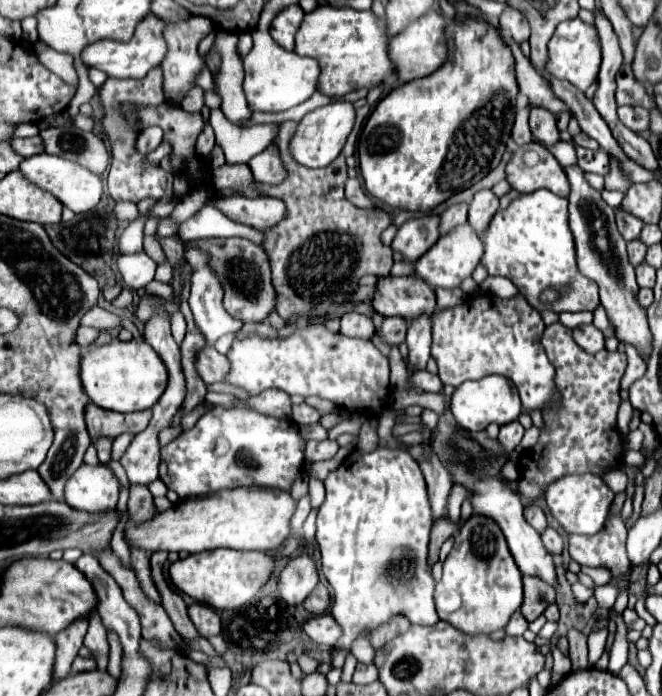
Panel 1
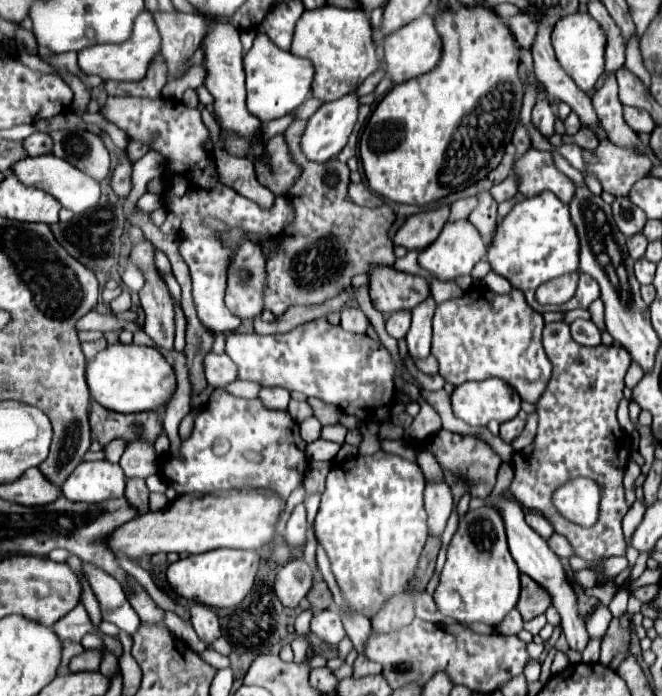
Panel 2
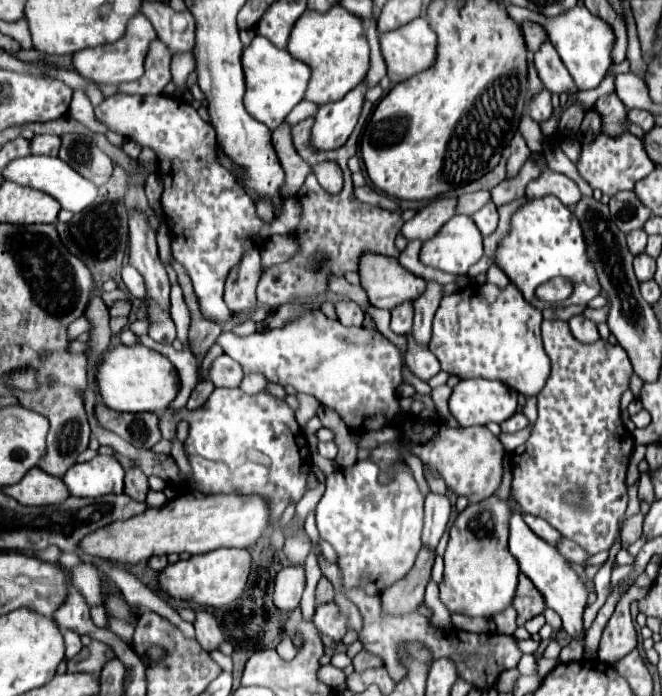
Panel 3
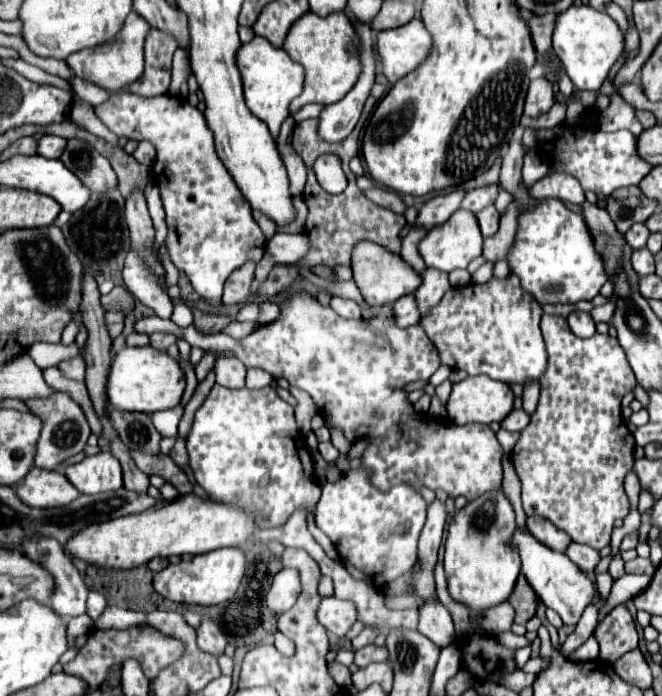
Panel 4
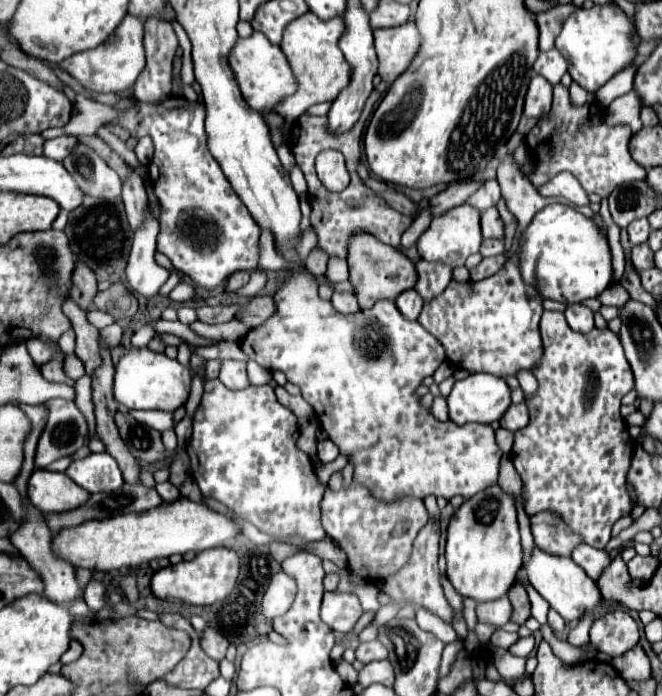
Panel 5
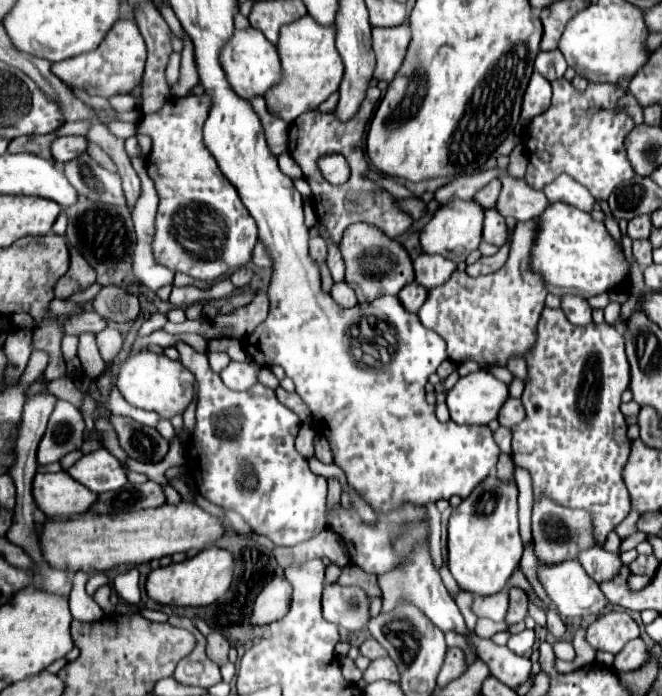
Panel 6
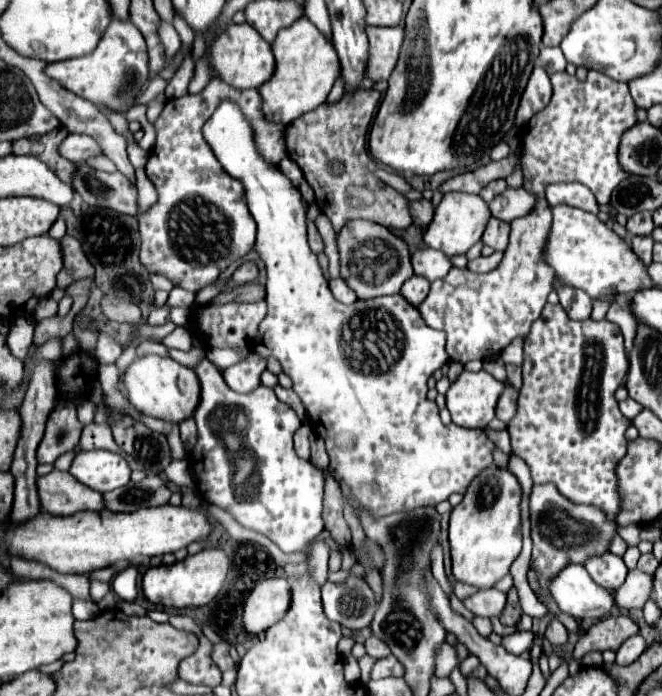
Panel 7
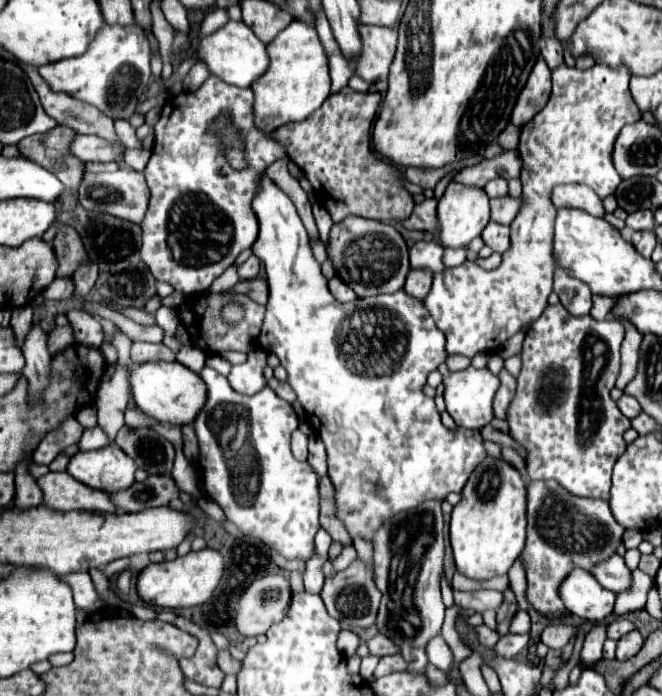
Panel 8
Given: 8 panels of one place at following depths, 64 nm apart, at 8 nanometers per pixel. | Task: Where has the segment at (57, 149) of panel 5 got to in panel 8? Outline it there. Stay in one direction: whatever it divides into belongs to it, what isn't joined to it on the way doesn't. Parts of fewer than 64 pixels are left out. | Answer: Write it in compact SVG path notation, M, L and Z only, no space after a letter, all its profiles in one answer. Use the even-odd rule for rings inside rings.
M76 134L70 146L70 154L80 158L82 162L112 162L118 156L118 148L98 136Z

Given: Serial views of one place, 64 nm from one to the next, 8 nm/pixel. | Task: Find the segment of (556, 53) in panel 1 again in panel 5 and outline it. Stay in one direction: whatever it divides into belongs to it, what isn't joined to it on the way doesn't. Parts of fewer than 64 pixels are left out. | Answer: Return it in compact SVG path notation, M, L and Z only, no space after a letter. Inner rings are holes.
M590 6L574 10L564 20L562 30L556 36L556 50L568 60L568 74L572 76L572 80L578 82L590 94L594 94L618 70L634 62L636 50L630 42L632 28L634 24L616 6Z

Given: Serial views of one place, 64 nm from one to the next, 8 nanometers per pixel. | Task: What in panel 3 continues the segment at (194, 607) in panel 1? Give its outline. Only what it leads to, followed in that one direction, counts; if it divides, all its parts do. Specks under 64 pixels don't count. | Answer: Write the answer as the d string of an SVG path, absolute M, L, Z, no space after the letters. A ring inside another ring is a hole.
M196 608L196 620L194 620L194 628L196 628L196 640L204 650L216 650L218 644L224 640L220 626L214 618L214 614Z

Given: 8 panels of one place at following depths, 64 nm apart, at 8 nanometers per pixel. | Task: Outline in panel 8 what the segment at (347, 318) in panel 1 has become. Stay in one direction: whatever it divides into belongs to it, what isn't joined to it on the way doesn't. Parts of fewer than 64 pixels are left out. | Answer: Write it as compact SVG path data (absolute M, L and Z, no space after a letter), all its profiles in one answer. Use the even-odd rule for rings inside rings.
M334 276L334 278L328 282L328 286L330 286L332 296L334 296L338 302L352 302L352 300L356 300L356 294L354 294L338 276Z

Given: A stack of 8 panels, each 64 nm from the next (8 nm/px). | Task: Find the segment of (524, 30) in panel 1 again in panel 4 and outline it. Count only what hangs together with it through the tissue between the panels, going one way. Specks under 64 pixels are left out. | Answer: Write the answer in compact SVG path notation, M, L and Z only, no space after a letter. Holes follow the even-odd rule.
M544 14L544 16L534 16L528 20L528 28L532 34L532 44L538 54L550 50L552 46L552 28L554 28L556 14Z

